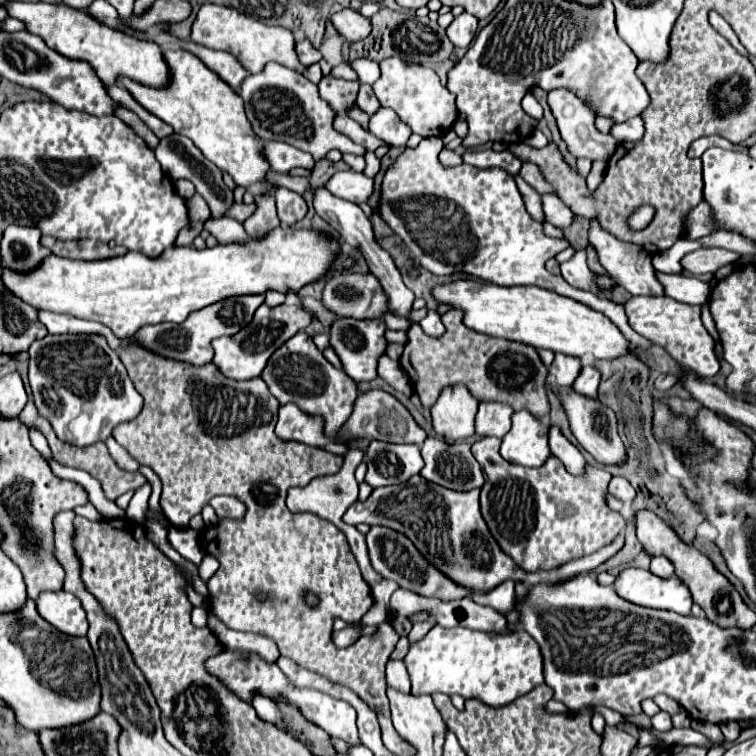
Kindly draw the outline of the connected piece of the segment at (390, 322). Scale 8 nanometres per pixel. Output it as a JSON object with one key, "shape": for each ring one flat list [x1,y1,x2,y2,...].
{"shape":[[387,313,383,315,383,319,388,329,391,329,391,330,409,329,409,323,403,317,399,317,392,313]]}

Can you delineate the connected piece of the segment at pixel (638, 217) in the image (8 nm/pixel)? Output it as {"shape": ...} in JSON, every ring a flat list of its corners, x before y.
{"shape":[[649,204,639,206,639,208,635,208,635,210,631,212,631,216,627,218,627,226,629,226,631,230,643,230,643,228,649,226,649,222,653,220,653,216,655,216,655,208,653,208,653,206,649,206]]}

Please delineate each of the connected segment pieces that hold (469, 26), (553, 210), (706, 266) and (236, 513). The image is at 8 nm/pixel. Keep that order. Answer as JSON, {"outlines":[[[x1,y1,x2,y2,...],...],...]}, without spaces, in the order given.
{"outlines":[[[463,12,461,16,457,16,451,26,447,28,447,36,449,40,457,46,457,48,467,48,471,44,471,40,475,38,477,32,477,18,473,14]],[[543,194,541,198,543,198,543,212,547,222,558,228,566,228,572,224,575,214,557,196]],[[701,248,701,250,693,250,689,254,685,254,681,258,681,266,683,270,691,272,691,274,707,274,707,272,715,272,725,264,733,264,739,258,737,252,731,250,723,250,723,248]],[[215,496,209,500,219,518,243,518,245,504,235,496]]]}

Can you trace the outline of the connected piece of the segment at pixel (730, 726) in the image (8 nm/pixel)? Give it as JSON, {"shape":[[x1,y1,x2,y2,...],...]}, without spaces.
{"shape":[[725,722,725,724,721,724,721,732,723,732,725,740,733,742,733,740,739,738,739,734,741,734,741,726,739,726,737,722]]}

